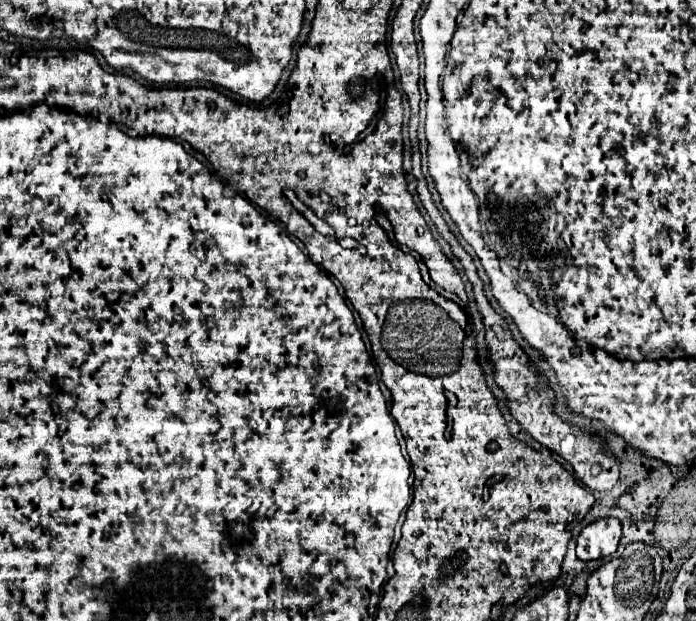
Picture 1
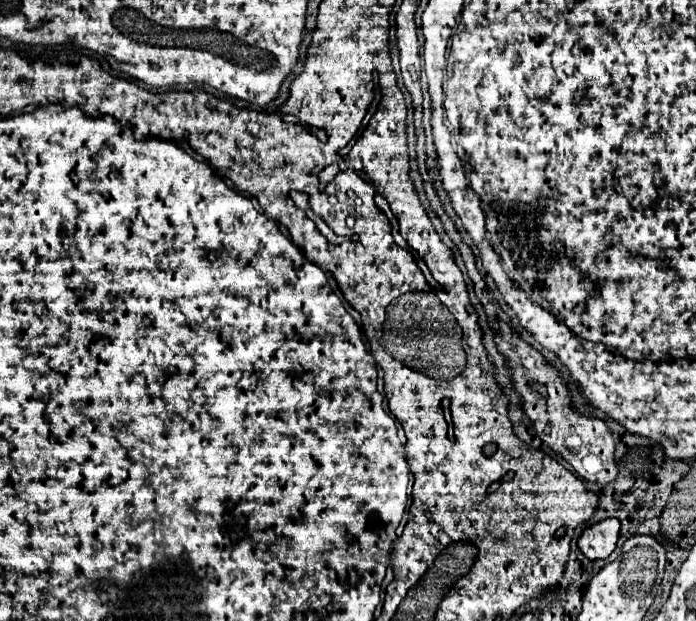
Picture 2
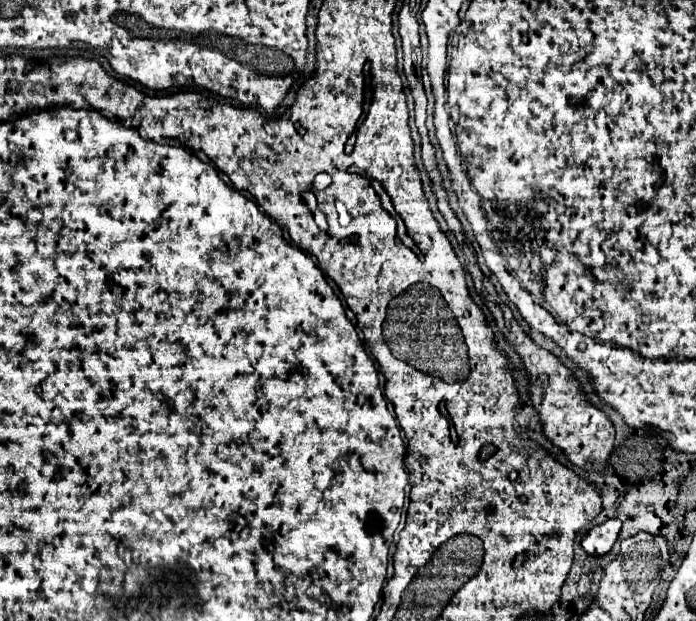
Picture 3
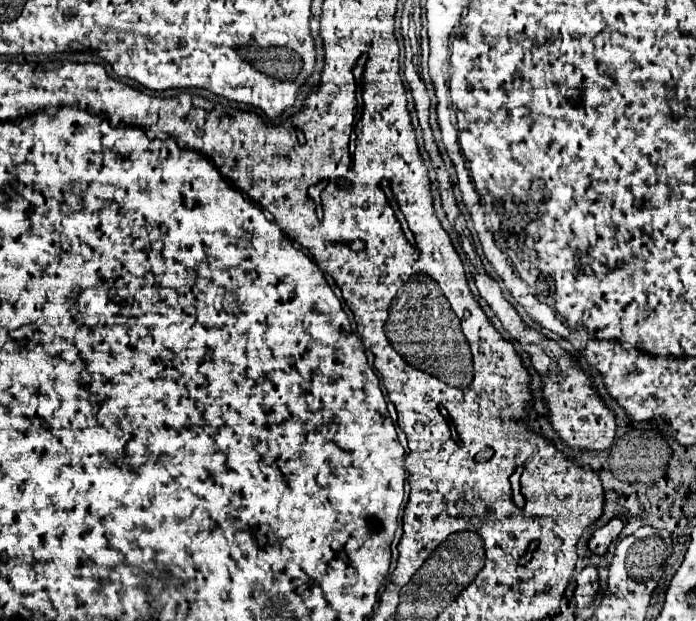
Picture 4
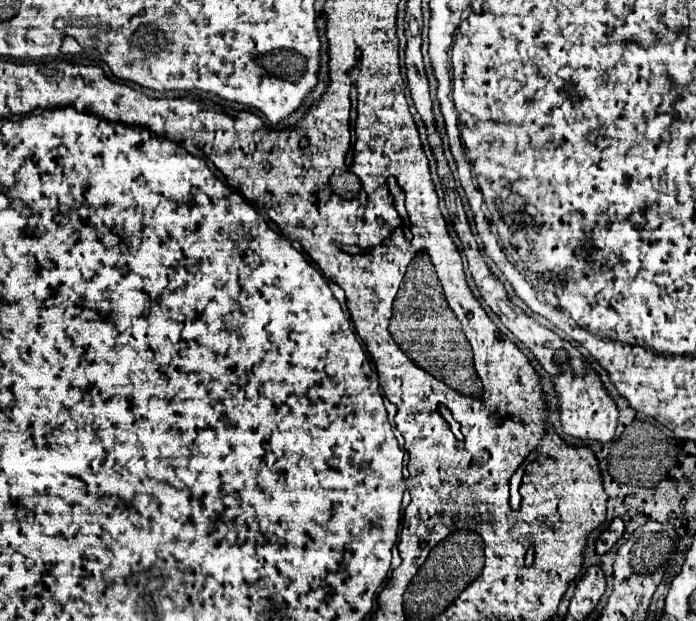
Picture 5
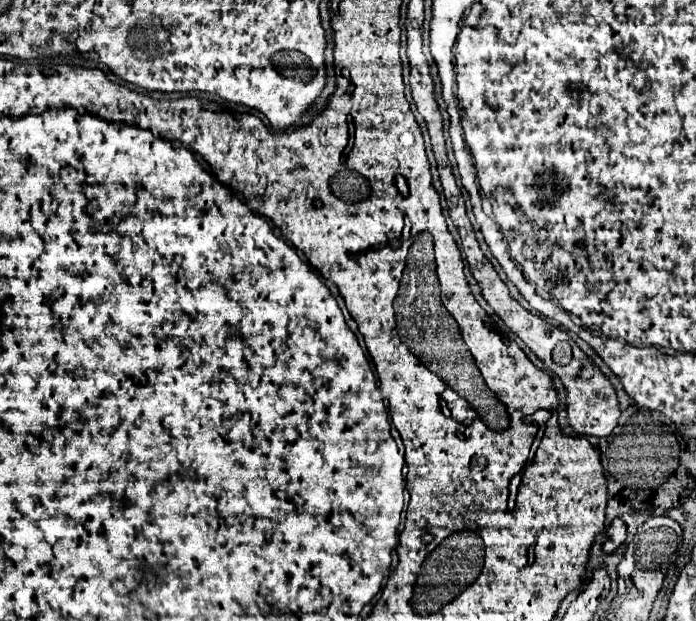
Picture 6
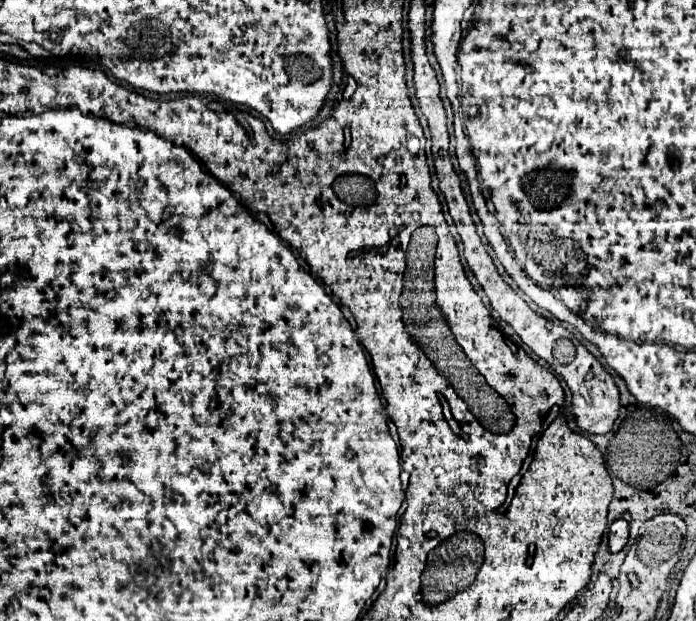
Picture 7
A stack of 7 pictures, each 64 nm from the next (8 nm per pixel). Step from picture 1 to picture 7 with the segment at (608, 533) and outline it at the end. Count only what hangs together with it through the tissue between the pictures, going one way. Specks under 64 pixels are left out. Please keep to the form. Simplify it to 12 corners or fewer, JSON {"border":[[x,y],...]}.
{"border":[[614,520],[608,550],[620,552],[628,542],[628,522]]}

